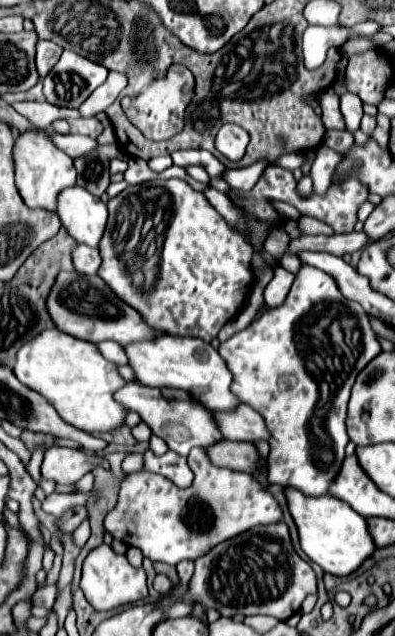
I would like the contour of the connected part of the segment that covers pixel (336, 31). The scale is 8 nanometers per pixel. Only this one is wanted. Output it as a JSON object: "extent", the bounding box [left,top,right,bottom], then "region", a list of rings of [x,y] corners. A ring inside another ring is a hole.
{"extent":[303,22,379,68],"region":[[[363,22],[353,28],[343,26],[309,26],[303,34],[303,58],[307,68],[317,68],[325,62],[325,54],[331,46],[341,48],[351,36],[373,36],[379,24]]]}

